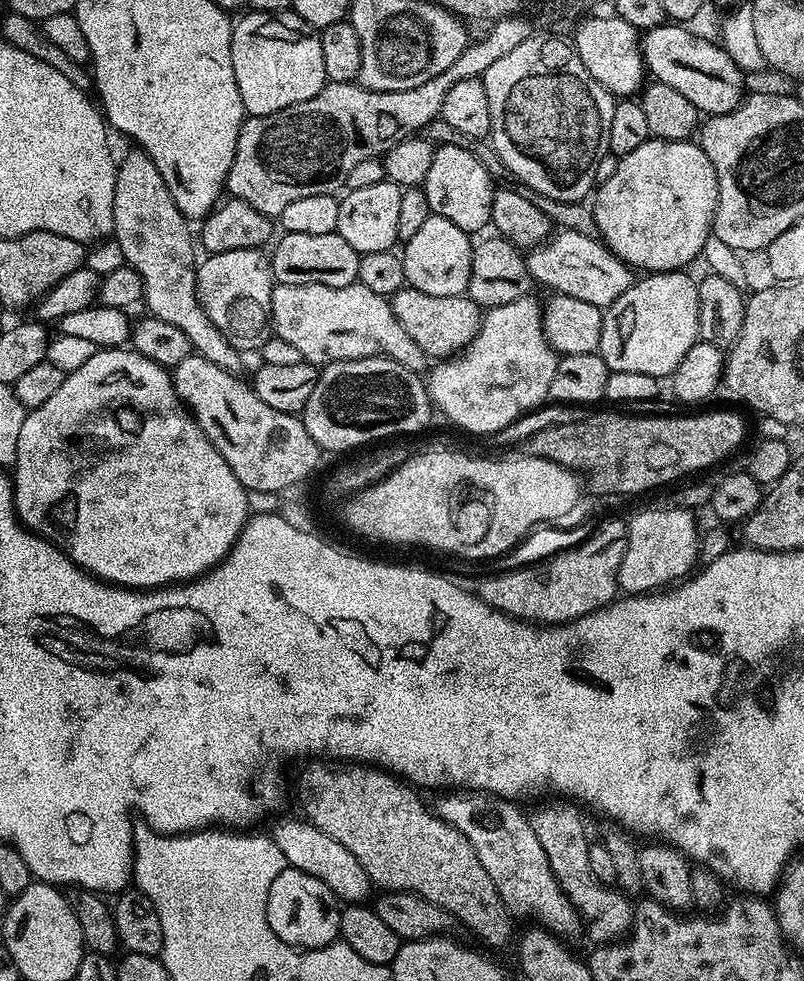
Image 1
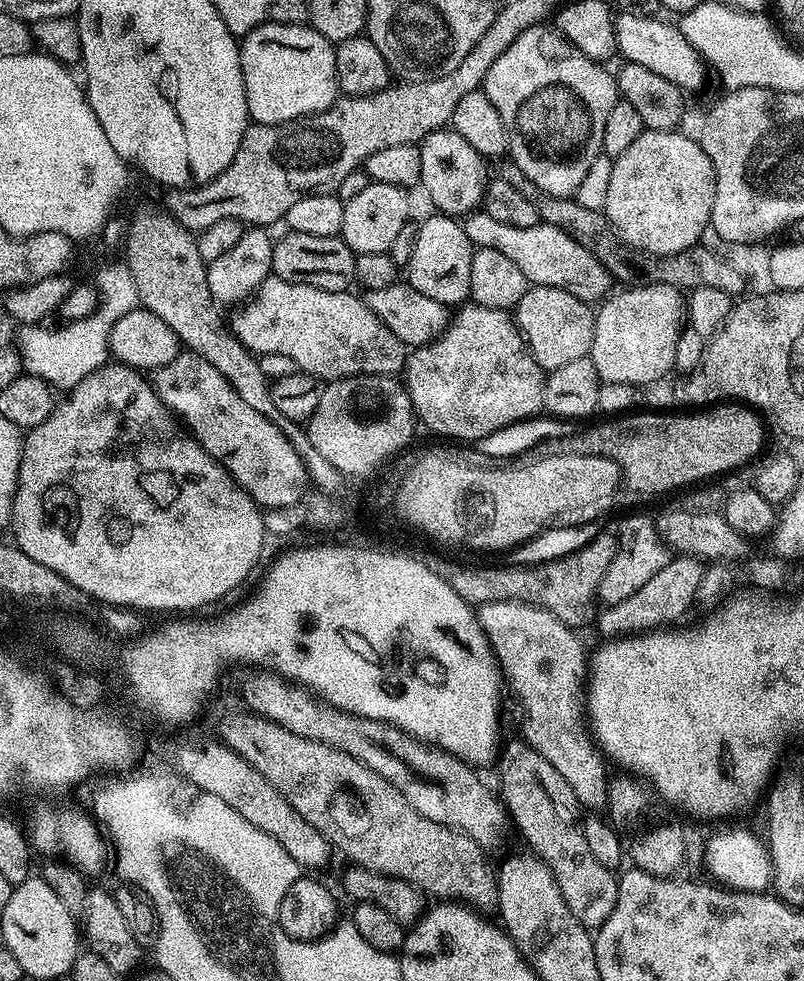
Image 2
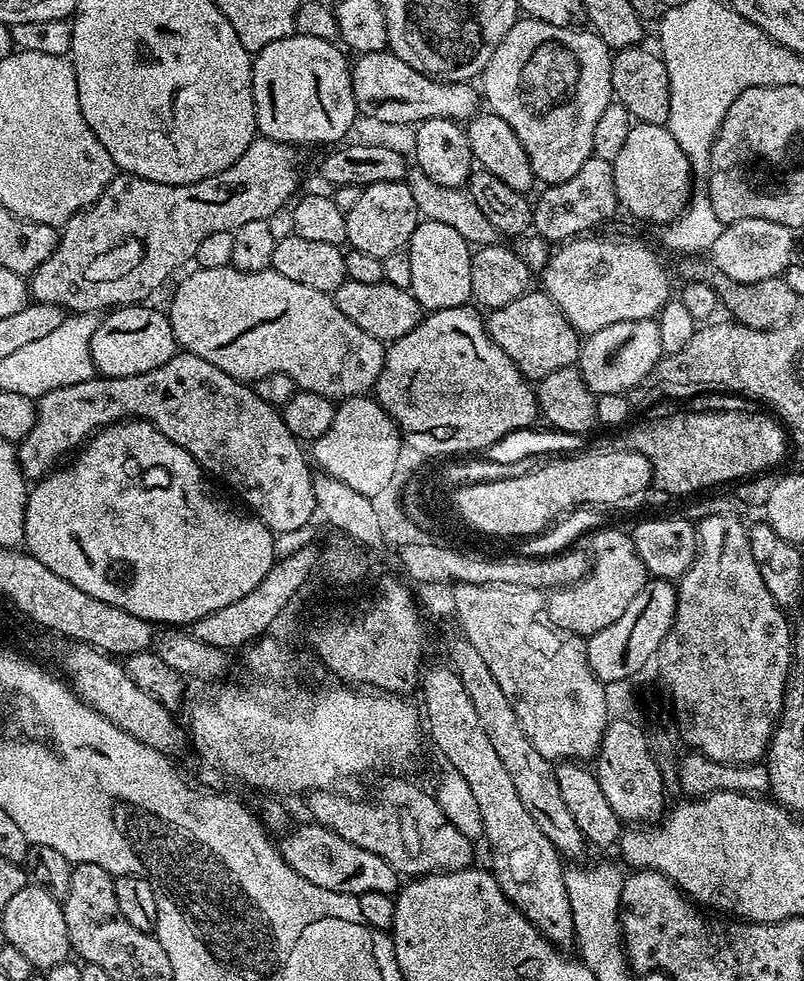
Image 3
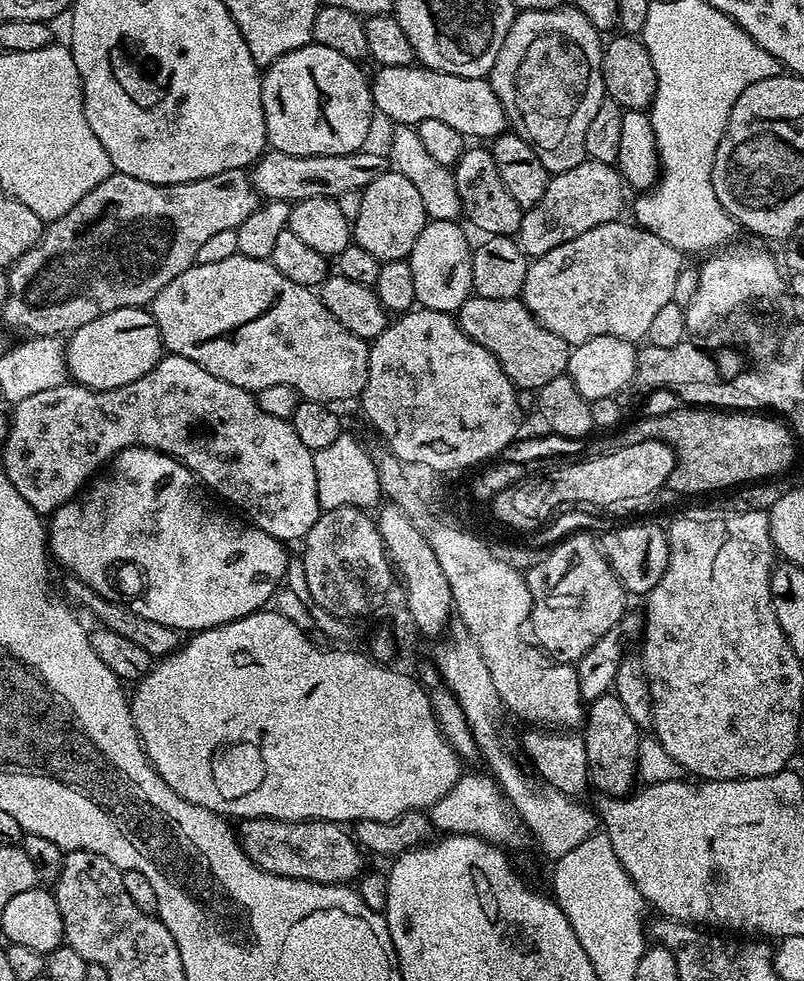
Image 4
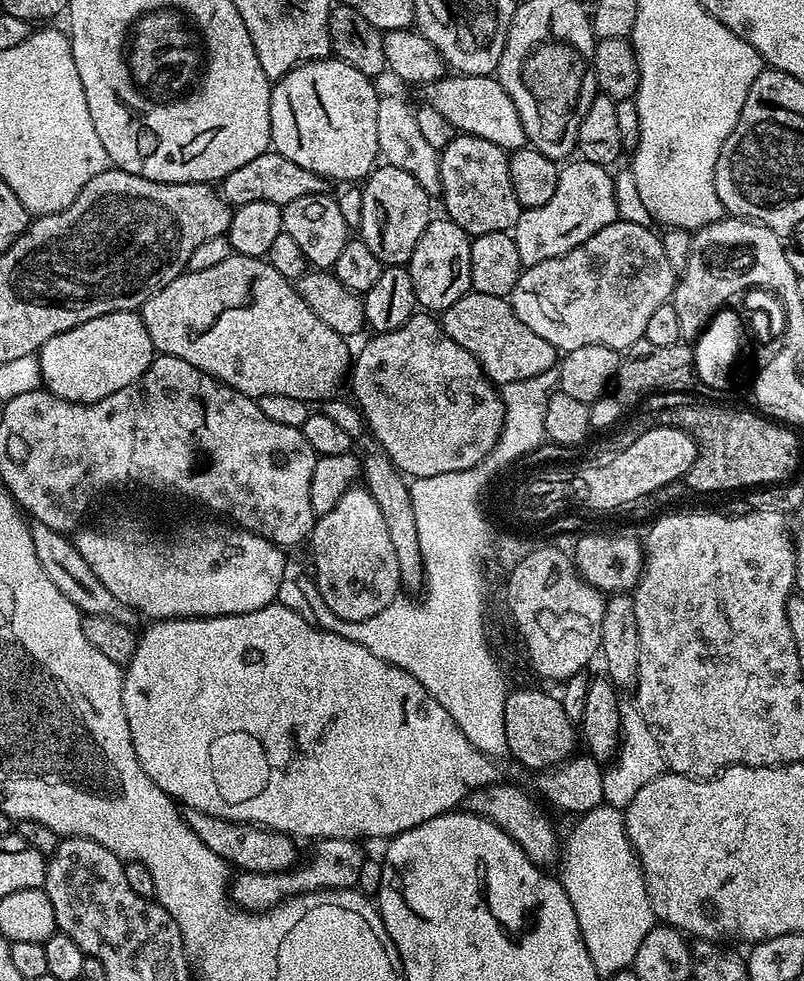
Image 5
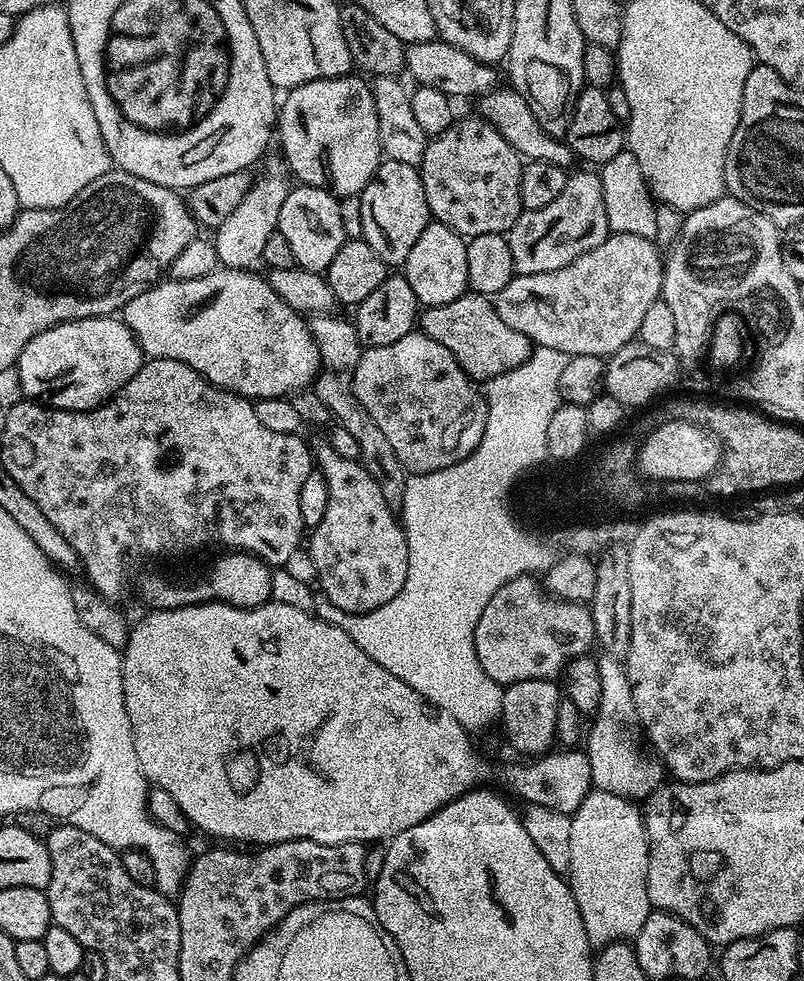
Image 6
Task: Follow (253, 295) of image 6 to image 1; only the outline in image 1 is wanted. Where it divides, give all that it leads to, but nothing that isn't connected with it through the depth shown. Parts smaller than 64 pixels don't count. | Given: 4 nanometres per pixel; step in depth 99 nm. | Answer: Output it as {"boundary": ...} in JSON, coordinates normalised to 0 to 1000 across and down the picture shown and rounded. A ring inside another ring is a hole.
{"boundary":[[[447,287],[435,292],[396,292],[394,290],[343,290],[338,295],[338,332],[342,341],[372,357],[374,364],[384,371],[402,373],[415,367],[444,367],[469,362],[470,357],[488,367],[494,367],[512,379],[526,380],[530,364],[493,322],[484,303],[455,296]]]}

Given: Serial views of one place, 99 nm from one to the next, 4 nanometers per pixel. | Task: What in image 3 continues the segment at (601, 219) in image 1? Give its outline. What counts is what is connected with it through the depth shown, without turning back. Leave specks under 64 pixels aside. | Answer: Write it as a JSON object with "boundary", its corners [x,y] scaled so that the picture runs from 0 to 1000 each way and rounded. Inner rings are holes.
{"boundary":[[[787,125],[784,138],[769,156],[769,161],[761,163],[761,172],[764,173],[764,194],[770,211],[775,215],[777,212],[789,223],[802,224],[806,228],[830,230],[837,227],[851,219],[851,214],[863,199],[861,167],[853,161],[848,149],[843,149],[843,145],[838,143],[838,137],[833,137],[825,126]]]}

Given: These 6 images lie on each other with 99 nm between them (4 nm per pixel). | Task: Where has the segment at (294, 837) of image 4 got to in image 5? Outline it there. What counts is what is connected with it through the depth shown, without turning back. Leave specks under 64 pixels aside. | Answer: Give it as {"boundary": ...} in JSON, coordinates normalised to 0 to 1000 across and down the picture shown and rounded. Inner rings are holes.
{"boundary":[[[229,824],[226,831],[236,846],[256,858],[266,871],[271,871],[290,886],[299,889],[354,889],[366,885],[371,880],[368,874],[369,857],[354,848],[338,848],[322,840],[299,840],[294,836],[277,836],[270,832],[256,830],[251,826]]]}

